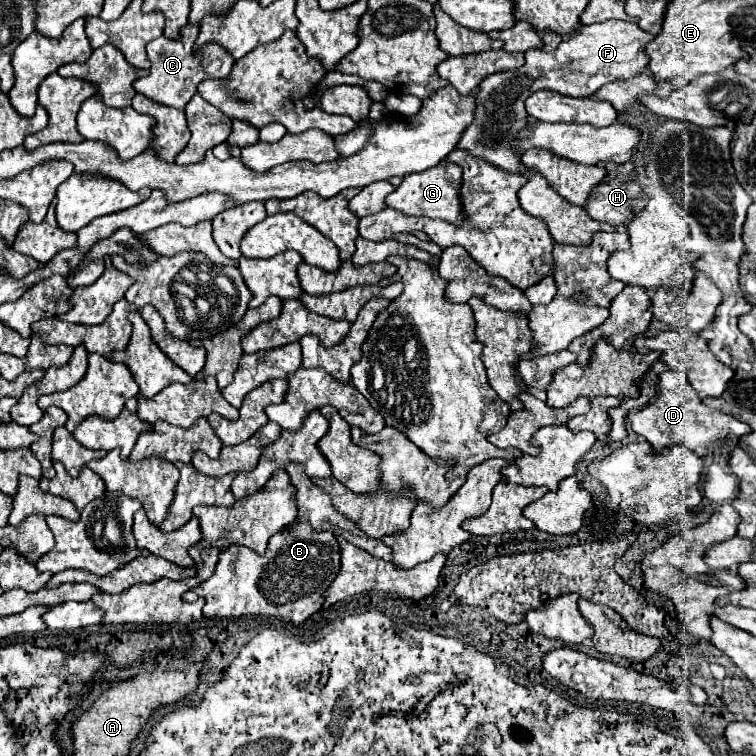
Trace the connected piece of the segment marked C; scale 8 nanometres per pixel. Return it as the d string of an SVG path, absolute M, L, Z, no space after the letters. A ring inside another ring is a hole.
M187 24L181 30L181 38L177 38L177 40L159 36L153 42L149 42L147 56L151 60L151 70L149 70L149 76L137 78L137 82L133 84L135 90L159 104L183 110L187 106L187 102L191 100L191 96L197 92L199 82L209 80L209 78L229 76L229 72L235 64L235 58L229 52L225 52L221 46L211 44L211 42L201 46L201 50L195 50L197 32L199 32L199 24Z

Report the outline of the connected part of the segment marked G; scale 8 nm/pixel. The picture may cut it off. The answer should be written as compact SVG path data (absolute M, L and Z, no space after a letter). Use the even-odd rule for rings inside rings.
M443 160L441 164L425 172L403 176L403 182L385 198L385 204L407 216L427 216L427 218L447 220L451 224L461 224L463 214L461 214L459 188L461 188L461 168L457 164Z

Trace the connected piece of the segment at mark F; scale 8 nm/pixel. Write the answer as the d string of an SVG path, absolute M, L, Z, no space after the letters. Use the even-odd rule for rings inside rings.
M607 20L607 22L599 22L599 24L591 24L591 26L581 26L581 30L577 30L577 34L573 34L573 38L565 38L553 52L545 52L545 50L525 52L525 64L521 68L491 74L479 84L479 94L475 98L475 118L465 128L465 134L461 136L457 148L473 154L475 158L481 158L481 160L493 164L505 172L521 174L521 164L523 164L521 154L513 154L513 146L509 146L509 142L513 142L513 138L517 138L517 134L527 126L529 114L525 110L525 98L537 90L543 90L543 88L557 90L557 92L573 98L577 98L577 96L583 98L583 96L595 94L603 84L609 84L617 78L633 78L647 70L649 56L645 54L645 46L651 38L653 36L649 32L643 32L637 24L623 22L623 20Z

